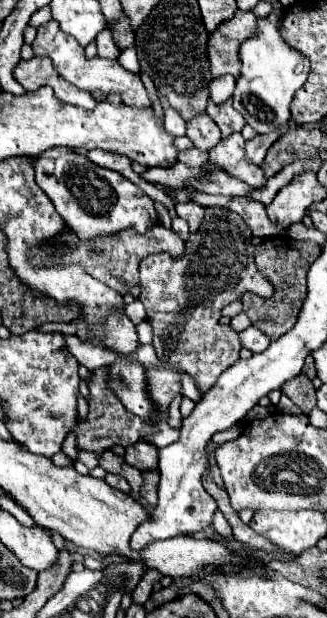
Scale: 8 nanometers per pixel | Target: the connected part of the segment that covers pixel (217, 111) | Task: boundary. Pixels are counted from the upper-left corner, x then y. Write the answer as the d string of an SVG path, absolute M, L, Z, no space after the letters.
M212 100L208 102L206 112L210 112L212 120L218 124L218 128L222 130L222 138L230 136L232 132L240 132L244 128L244 118L238 110L234 110L232 100L226 100L224 104L214 104Z

